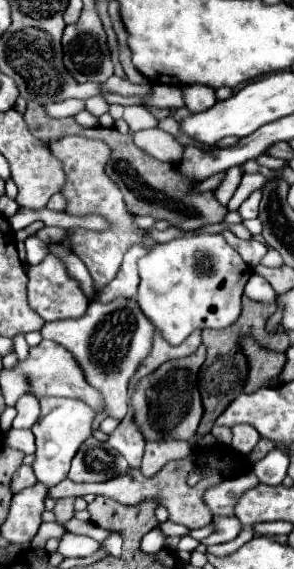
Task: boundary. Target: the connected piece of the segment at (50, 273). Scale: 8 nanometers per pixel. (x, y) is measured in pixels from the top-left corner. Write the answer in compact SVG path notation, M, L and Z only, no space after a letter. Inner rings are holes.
M47 253L47 257L39 265L31 265L27 271L29 277L29 305L45 319L45 321L57 321L65 317L81 317L85 313L85 295L75 279L67 275L67 269L61 259L57 259L53 253Z

